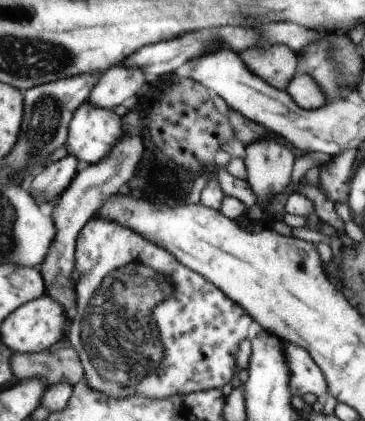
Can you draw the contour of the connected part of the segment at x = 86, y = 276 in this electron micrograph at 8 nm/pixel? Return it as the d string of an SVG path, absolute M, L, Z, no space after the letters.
M91 218L91 222L83 225L83 232L78 234L79 254L74 256L74 266L79 272L79 280L75 282L75 306L68 315L71 326L71 334L67 334L67 344L79 354L79 359L85 370L85 384L91 386L91 390L103 392L105 396L113 396L113 398L125 398L125 396L133 394L141 394L145 398L169 398L173 394L181 396L197 391L198 389L221 389L221 384L227 382L233 374L233 354L239 346L239 342L249 336L247 328L251 324L251 317L246 312L243 312L242 307L232 300L228 295L223 294L222 290L211 283L202 275L183 266L169 251L163 250L155 243L149 244L147 240L143 240L141 236L133 234L132 230L127 230L123 226L117 226L113 222L107 220L97 220Z

